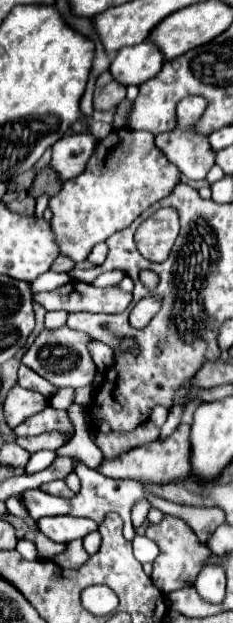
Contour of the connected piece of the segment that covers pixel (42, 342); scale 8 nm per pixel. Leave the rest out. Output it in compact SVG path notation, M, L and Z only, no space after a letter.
M67 325L59 329L43 329L33 341L33 345L27 349L27 353L23 355L23 363L41 377L45 377L47 381L51 381L55 387L65 387L65 385L85 387L91 385L93 373L97 371L89 353L91 341L93 339L87 333L73 331Z

